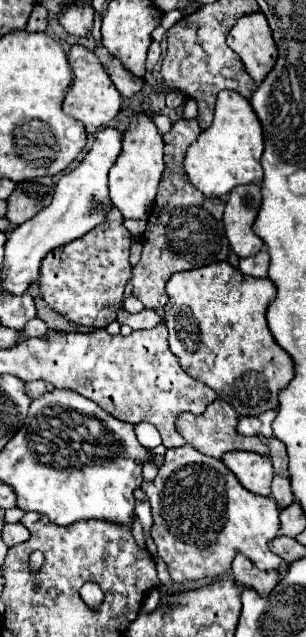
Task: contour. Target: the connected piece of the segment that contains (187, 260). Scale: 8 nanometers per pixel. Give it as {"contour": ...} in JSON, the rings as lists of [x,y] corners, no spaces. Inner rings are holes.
{"contour":[[[178,120],[168,134],[164,134],[164,174],[158,186],[156,204],[148,216],[148,226],[142,236],[142,260],[134,266],[132,286],[134,296],[144,304],[144,308],[162,308],[168,302],[166,282],[170,274],[194,270],[206,264],[224,262],[228,258],[230,244],[224,236],[222,212],[224,200],[208,200],[200,194],[186,178],[184,172],[184,152],[200,134],[196,120]],[[196,206],[196,208],[190,208]]]}

